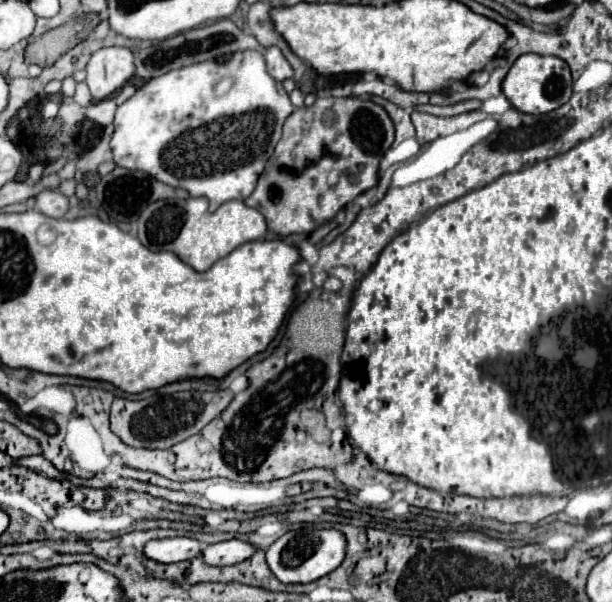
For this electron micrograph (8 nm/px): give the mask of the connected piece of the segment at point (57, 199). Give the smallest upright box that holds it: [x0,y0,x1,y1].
[36,190,68,218]

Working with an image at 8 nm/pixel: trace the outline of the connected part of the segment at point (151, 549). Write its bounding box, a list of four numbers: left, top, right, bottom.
[144,538,202,564]

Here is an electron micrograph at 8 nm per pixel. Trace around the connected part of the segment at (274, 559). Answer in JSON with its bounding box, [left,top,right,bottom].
[266,528,346,584]

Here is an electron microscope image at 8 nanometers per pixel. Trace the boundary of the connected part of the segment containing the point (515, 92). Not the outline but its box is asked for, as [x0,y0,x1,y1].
[502,54,572,114]

